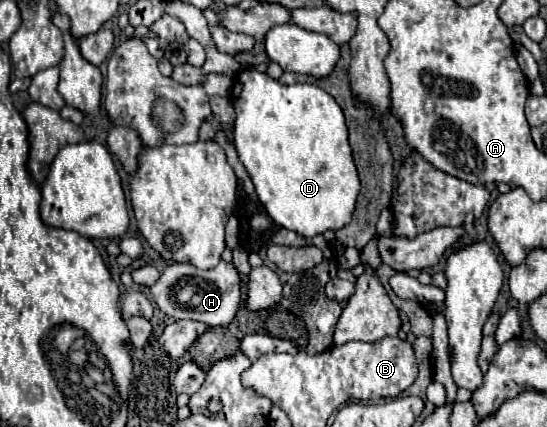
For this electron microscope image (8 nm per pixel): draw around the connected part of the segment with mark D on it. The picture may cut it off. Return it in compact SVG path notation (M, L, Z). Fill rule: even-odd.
M243 69L229 97L237 113L235 149L269 217L303 237L345 227L361 185L337 101L317 85L281 85L257 69Z

